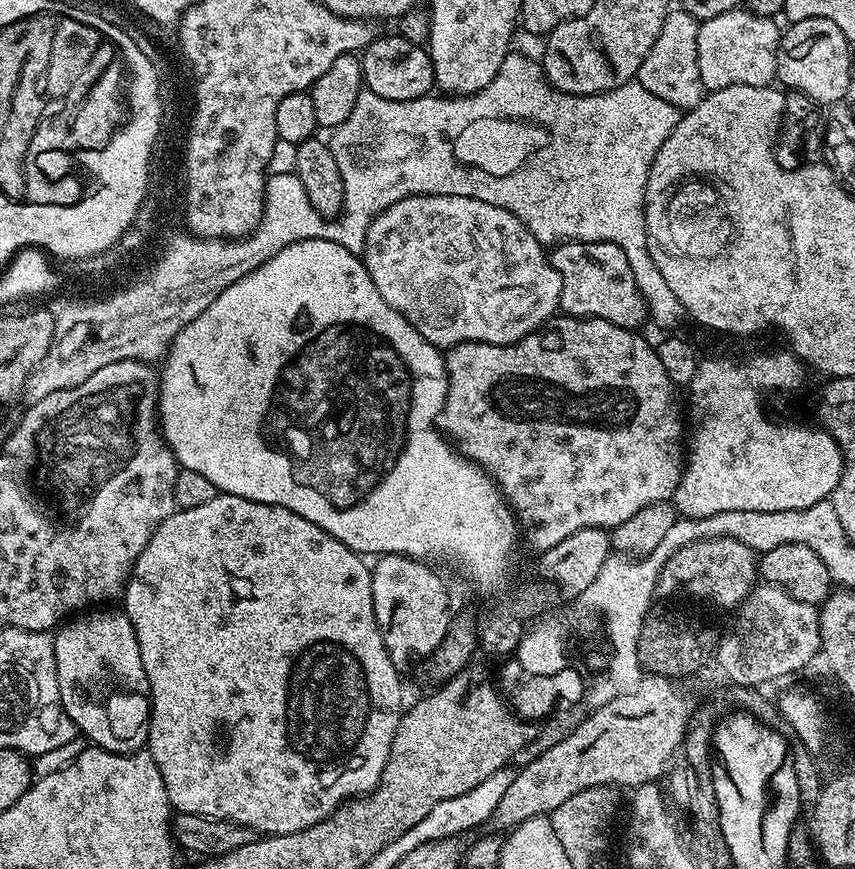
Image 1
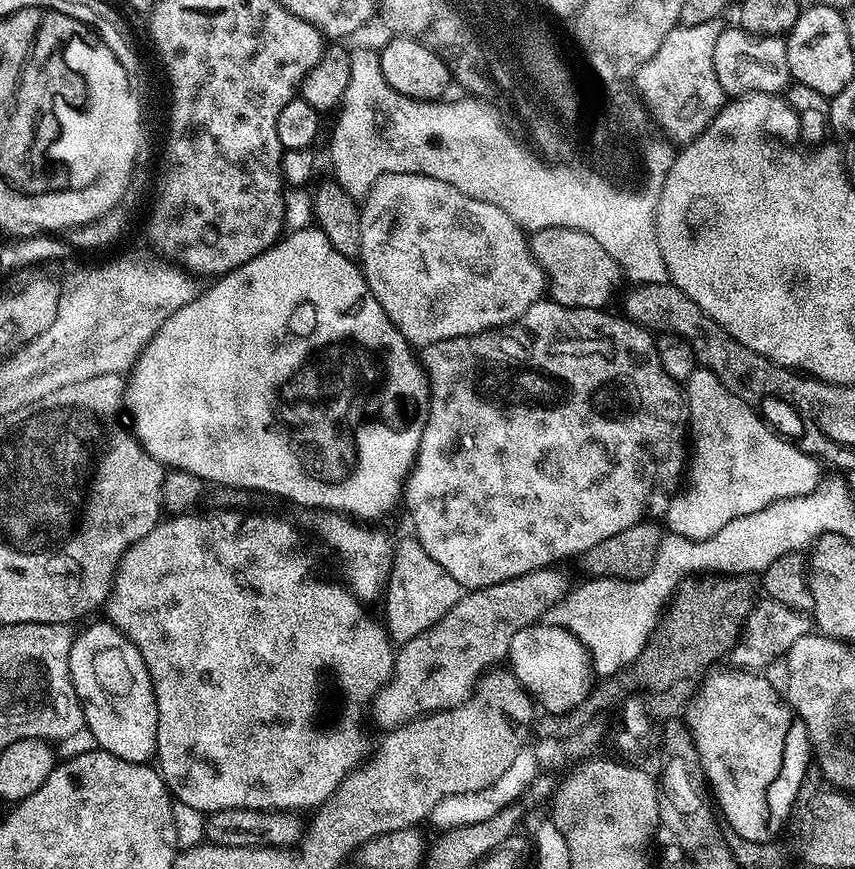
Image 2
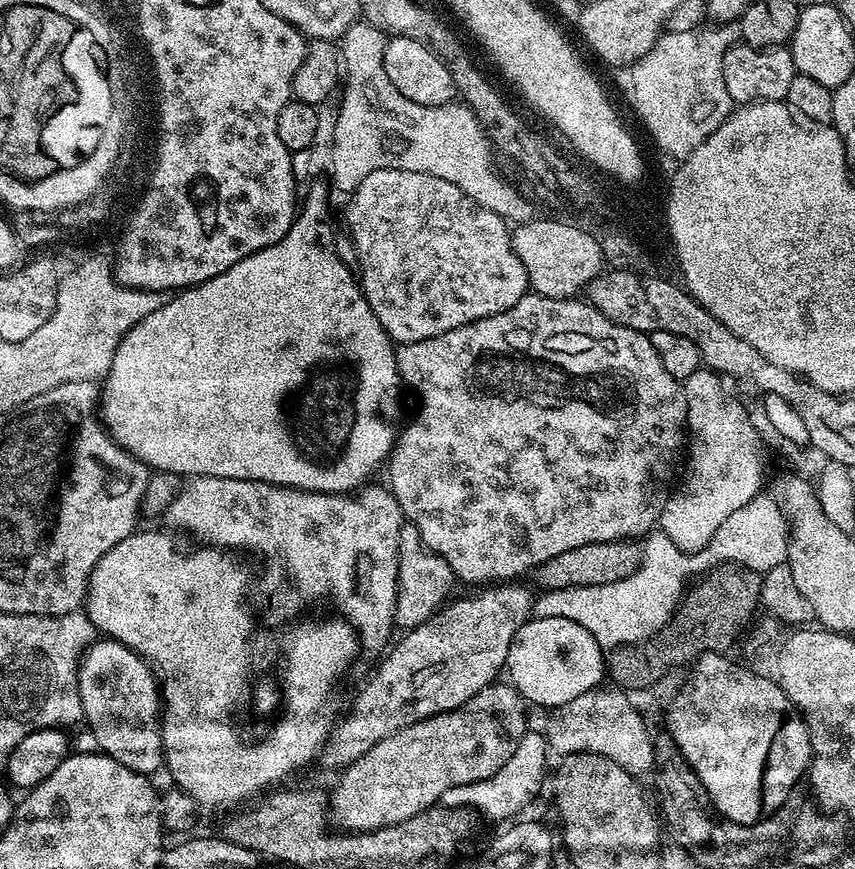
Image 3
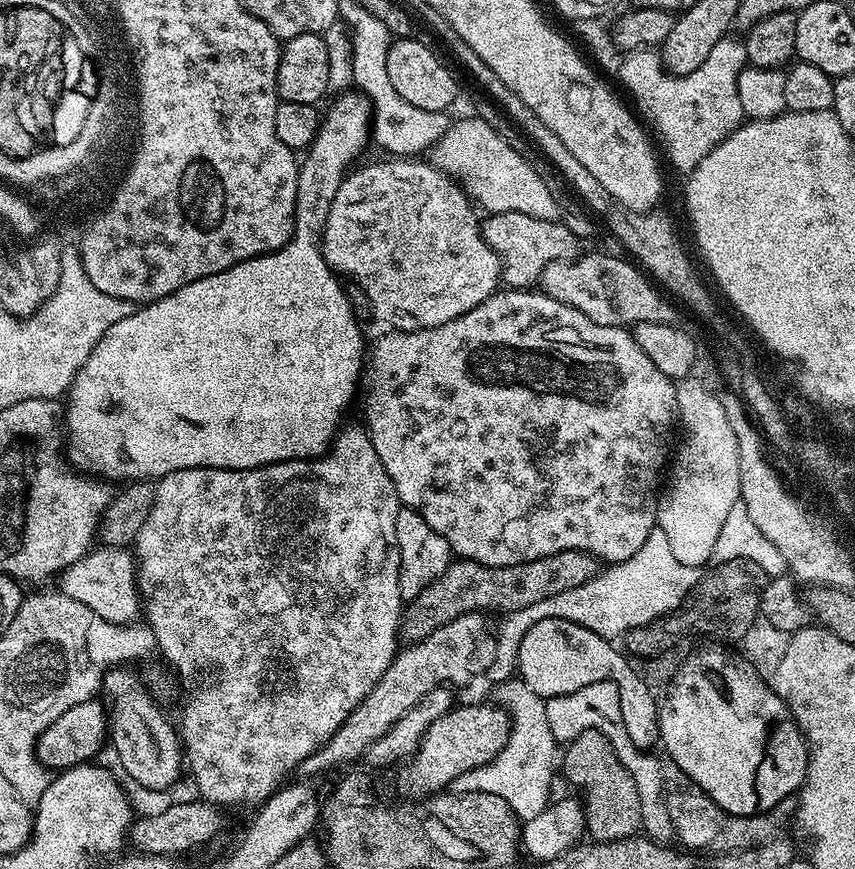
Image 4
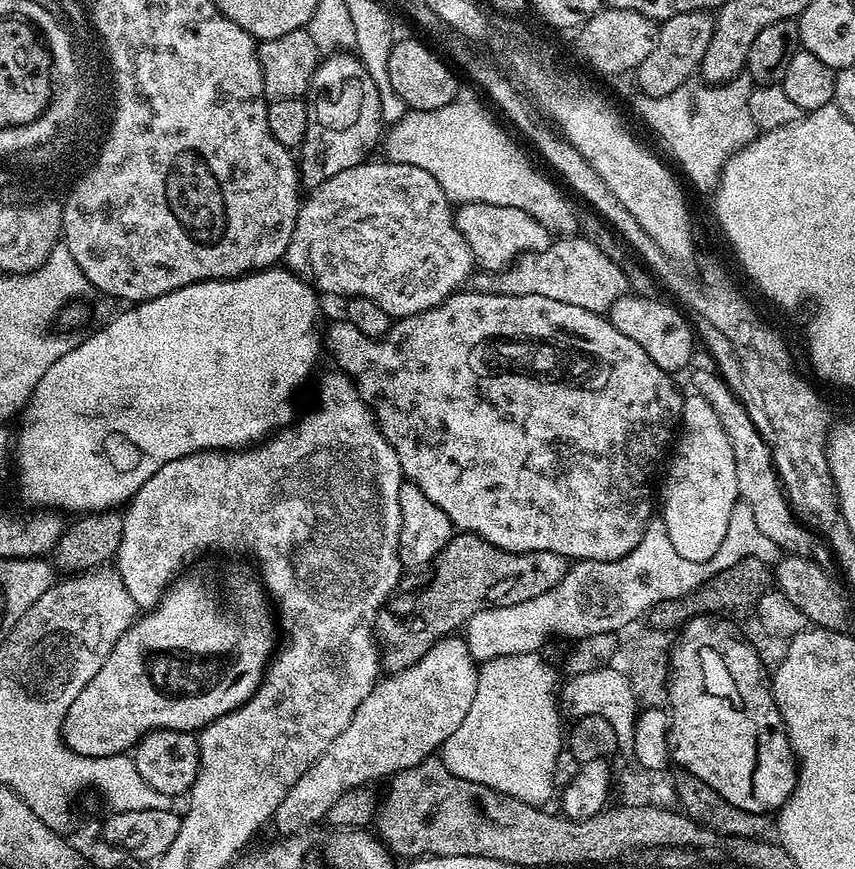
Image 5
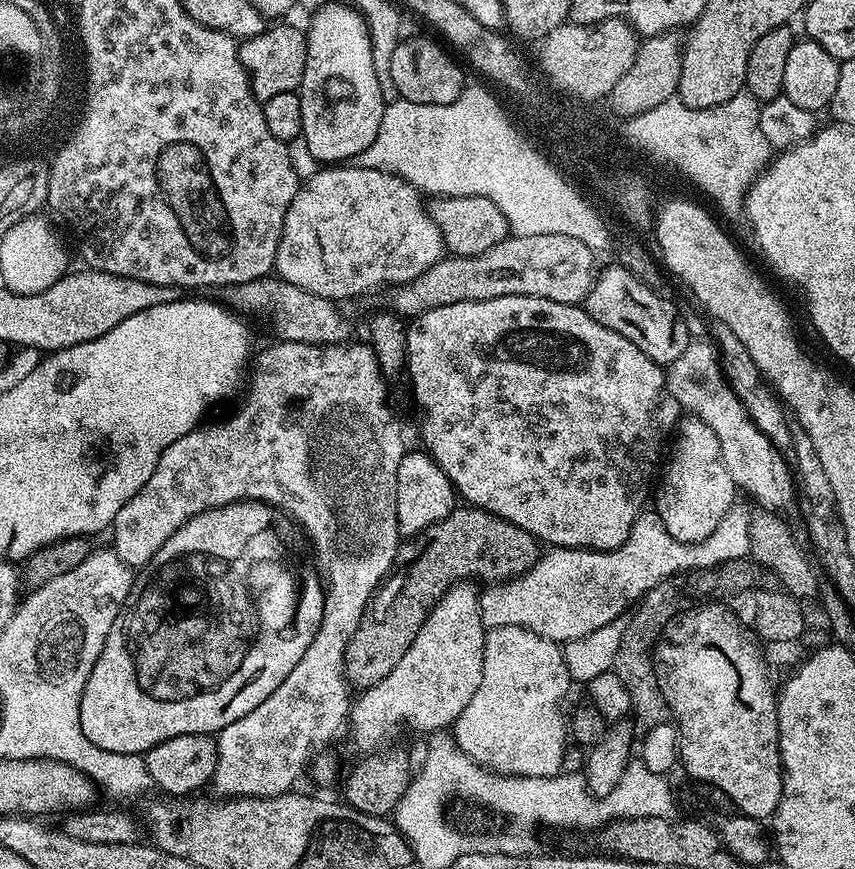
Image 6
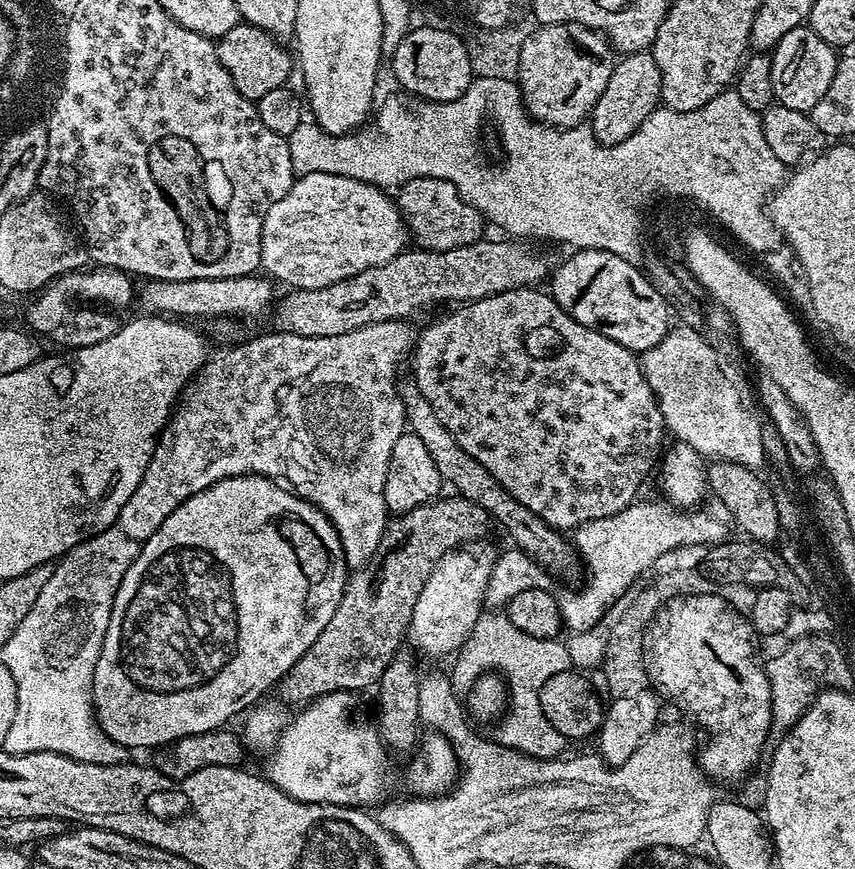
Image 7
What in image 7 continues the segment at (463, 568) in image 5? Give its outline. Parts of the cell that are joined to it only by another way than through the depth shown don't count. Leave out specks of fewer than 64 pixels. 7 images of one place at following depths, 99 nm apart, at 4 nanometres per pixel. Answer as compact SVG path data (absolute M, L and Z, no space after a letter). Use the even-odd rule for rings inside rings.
M455 494L437 498L430 504L423 504L414 510L389 519L378 542L378 550L367 564L355 569L349 575L342 594L342 602L338 602L338 610L334 610L334 618L326 622L326 630L318 634L314 646L294 662L294 666L280 680L278 685L279 703L284 706L303 706L331 692L359 693L359 688L370 689L376 686L397 652L401 651L411 626L411 614L418 596L430 578L431 572L448 552L455 552L461 546L468 546L471 540L484 536L488 532L490 517L483 512L479 504L472 504Z

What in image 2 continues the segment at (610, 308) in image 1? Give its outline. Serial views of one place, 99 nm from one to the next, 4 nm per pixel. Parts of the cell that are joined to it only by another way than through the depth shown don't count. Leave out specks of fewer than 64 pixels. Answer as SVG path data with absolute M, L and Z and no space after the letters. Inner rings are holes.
M547 228L531 233L532 254L540 264L550 283L550 296L557 304L567 308L609 307L608 303L620 288L622 269L618 261L610 258L606 250L590 234L569 228Z

